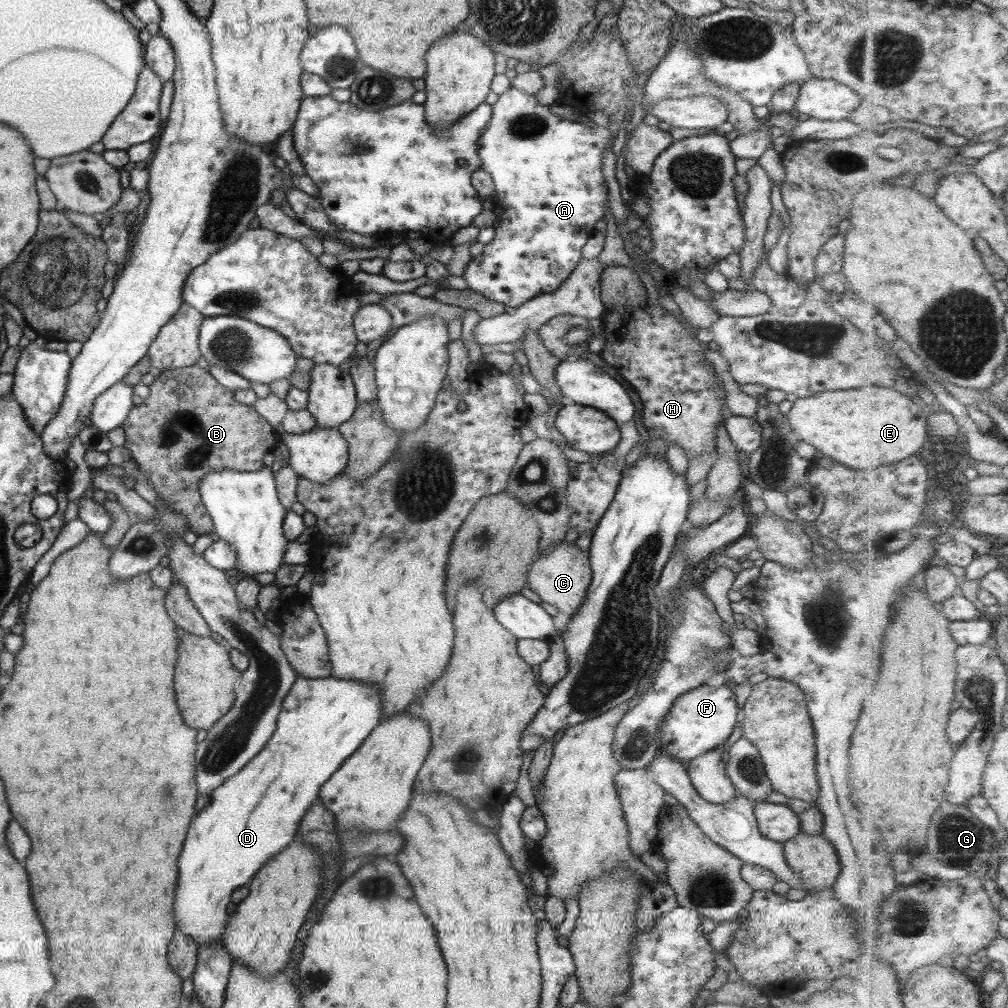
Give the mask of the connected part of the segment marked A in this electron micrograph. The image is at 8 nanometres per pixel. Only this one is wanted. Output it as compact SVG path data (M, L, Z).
M509 87L491 106L487 128L479 136L476 155L480 169L485 170L494 184L496 202L491 209L496 222L494 235L479 256L470 258L462 278L473 290L493 302L515 308L537 295L553 292L581 260L587 239L595 232L593 224L605 220L608 207L607 187L601 175L601 153L611 140L607 128L563 120L541 105L534 94Z

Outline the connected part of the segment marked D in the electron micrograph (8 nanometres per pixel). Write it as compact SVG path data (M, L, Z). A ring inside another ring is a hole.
M299 676L293 681L293 684L281 701L280 711L276 718L276 727L270 734L271 736L267 743L243 768L239 769L237 774L226 778L217 788L210 792L208 804L203 807L203 810L197 814L197 818L193 820L195 824L193 822L189 824L189 830L187 830L187 836L185 836L185 842L183 842L179 860L177 860L177 874L179 874L177 880L179 880L179 884L175 886L175 900L173 900L173 920L175 920L176 930L182 932L185 936L190 936L198 948L209 947L209 945L215 945L215 943L221 944L222 934L226 931L226 924L229 919L229 916L225 914L225 907L229 904L230 894L240 886L247 886L255 871L268 858L271 858L271 855L274 855L277 850L281 850L283 846L287 846L287 842L291 842L291 838L293 838L293 834L295 834L295 830L299 826L301 816L311 806L311 802L317 798L319 786L339 768L343 758L349 758L359 748L359 745L367 738L371 730L380 723L381 717L382 698L380 697L379 689L373 685L368 685L357 679L340 679L331 676L325 678L303 678Z

